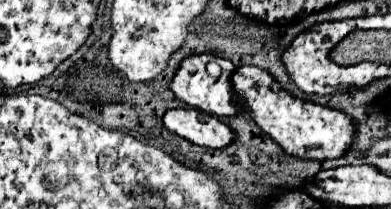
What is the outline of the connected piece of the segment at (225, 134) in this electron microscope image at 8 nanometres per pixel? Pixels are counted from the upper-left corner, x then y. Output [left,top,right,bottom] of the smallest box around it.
[164,108,236,148]

